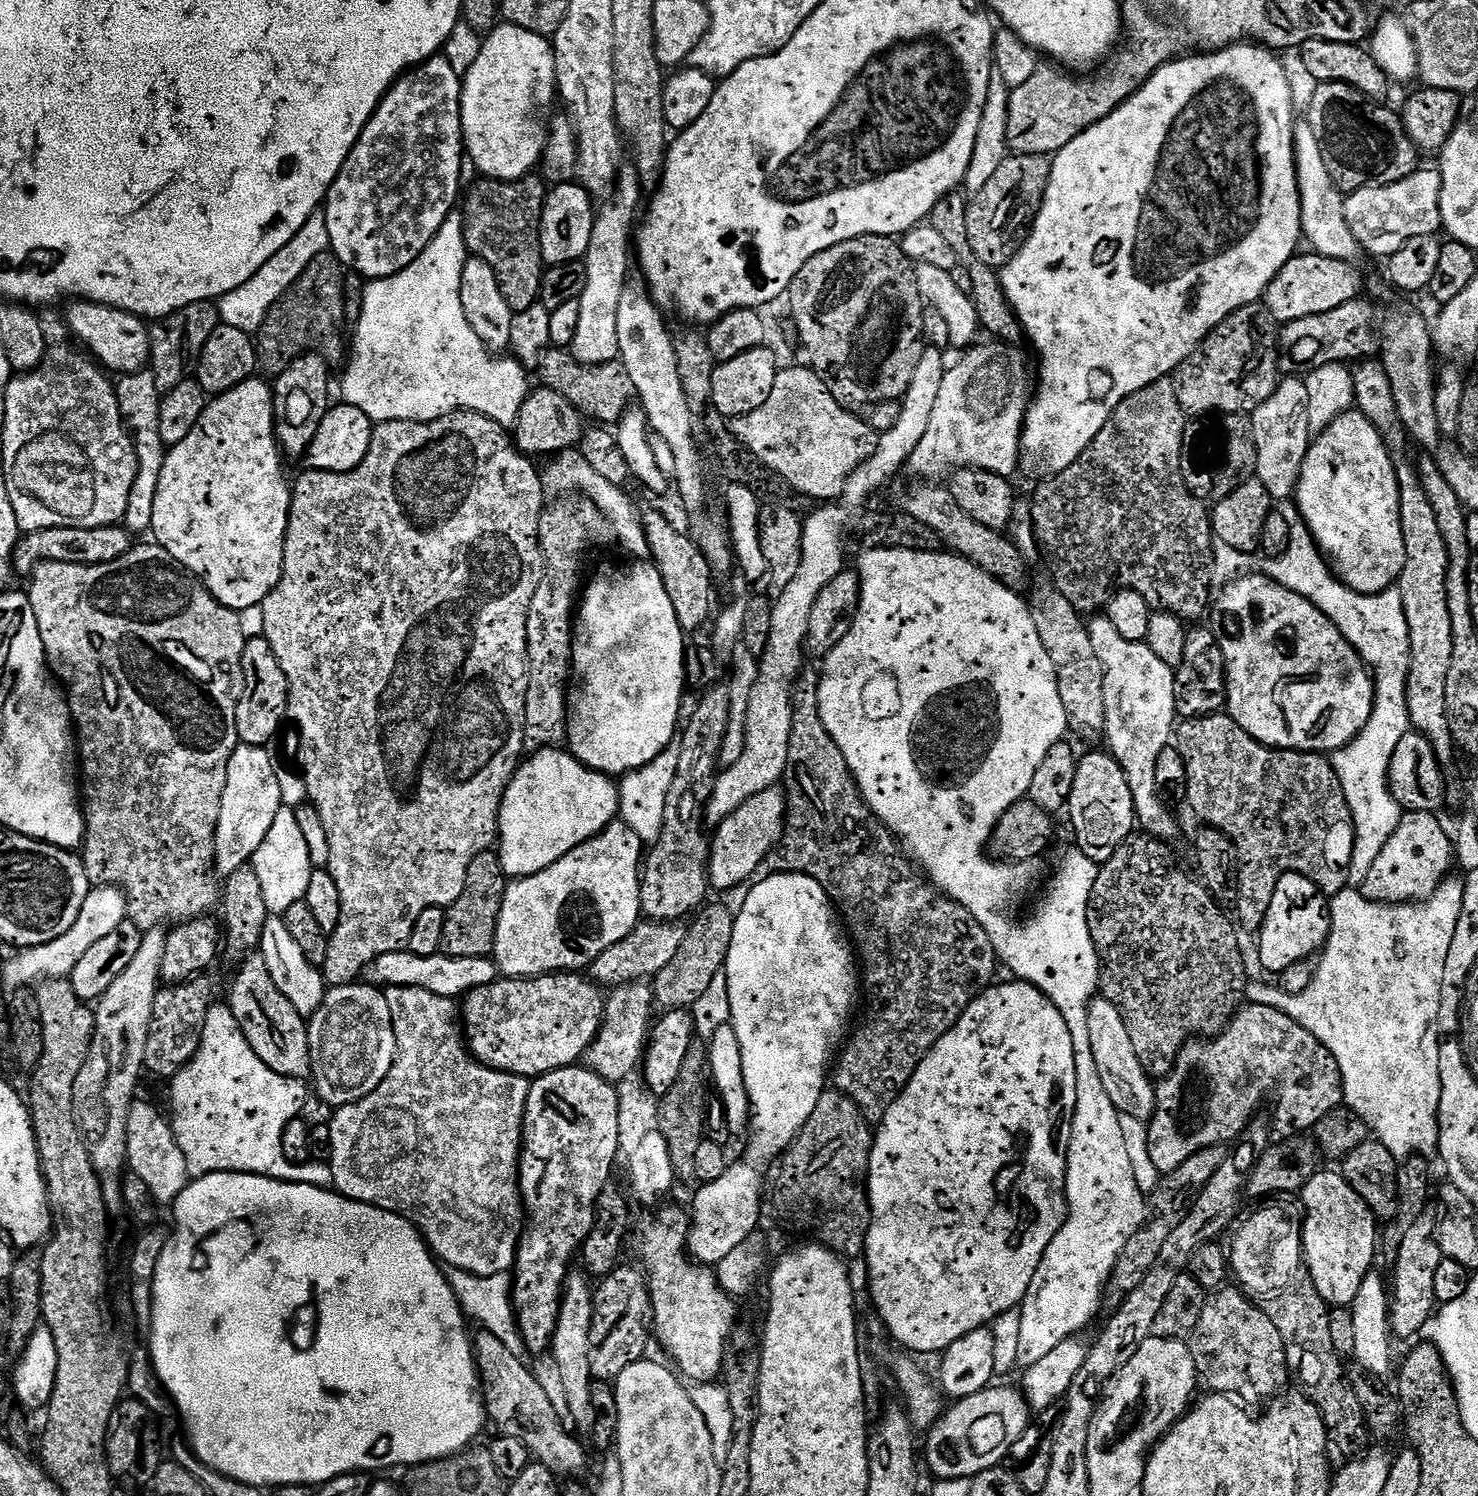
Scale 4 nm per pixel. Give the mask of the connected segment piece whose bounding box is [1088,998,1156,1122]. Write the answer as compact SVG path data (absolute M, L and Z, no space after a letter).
M1096 998L1088 1005L1088 1022L1090 1050L1094 1050L1094 1063L1106 1086L1106 1094L1110 1094L1110 1102L1114 1102L1121 1116L1145 1122L1151 1120L1156 1109L1156 1089L1142 1062L1138 1062L1138 1054L1134 1054L1134 1042L1130 1042L1130 1033L1126 1031L1126 1022L1122 1022L1122 1014L1118 1014L1109 1000Z

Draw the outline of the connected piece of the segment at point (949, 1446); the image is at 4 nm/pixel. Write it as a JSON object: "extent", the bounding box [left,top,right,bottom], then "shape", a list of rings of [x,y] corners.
{"extent":[926,1386,1032,1480],"shape":[[[989,1386],[984,1390],[980,1391],[978,1394],[970,1395],[966,1399],[960,1401],[955,1401],[951,1406],[952,1408],[948,1409],[941,1415],[941,1417],[934,1423],[934,1425],[929,1429],[927,1433],[928,1438],[926,1440],[926,1462],[929,1468],[932,1470],[934,1476],[937,1479],[941,1480],[950,1480],[958,1478],[967,1478],[971,1479],[976,1476],[978,1473],[985,1472],[986,1469],[999,1467],[1003,1462],[1006,1454],[1009,1452],[1010,1448],[1021,1438],[1022,1434],[1025,1432],[1028,1426],[1028,1420],[1032,1416],[1030,1407],[1019,1389],[1012,1388],[996,1388],[997,1386]]]}

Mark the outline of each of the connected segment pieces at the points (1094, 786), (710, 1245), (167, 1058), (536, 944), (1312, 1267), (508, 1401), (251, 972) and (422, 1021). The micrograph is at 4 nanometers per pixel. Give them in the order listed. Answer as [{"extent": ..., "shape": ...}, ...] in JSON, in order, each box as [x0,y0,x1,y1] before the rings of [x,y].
[{"extent":[1066,751,1137,866],"shape":[[[1107,751],[1088,752],[1076,761],[1076,773],[1074,774],[1074,790],[1070,790],[1066,816],[1072,819],[1072,832],[1076,835],[1075,847],[1086,858],[1090,858],[1097,866],[1105,864],[1111,855],[1118,850],[1120,844],[1133,835],[1132,827],[1137,827],[1136,807],[1134,798],[1130,794],[1130,782],[1126,782],[1126,774],[1122,766]]]},{"extent":[686,1162,763,1266],"shape":[[[736,1162],[729,1163],[726,1174],[722,1174],[722,1178],[704,1184],[701,1192],[696,1196],[696,1209],[692,1212],[692,1224],[690,1220],[686,1228],[688,1255],[705,1266],[715,1266],[722,1262],[722,1258],[726,1258],[726,1254],[730,1254],[730,1250],[734,1250],[734,1246],[746,1242],[749,1236],[757,1231],[756,1223],[760,1220],[760,1191],[763,1188],[760,1172],[754,1165],[736,1164]]]},{"extent":[144,975,212,1076],"shape":[[[207,975],[195,976],[181,984],[161,987],[154,998],[154,1014],[150,1018],[150,1034],[146,1042],[144,1067],[156,1076],[178,1075],[200,1049],[206,1026],[206,1014],[212,1009],[212,984]]]},{"extent":[494,822,642,978],"shape":[[[613,822],[586,843],[570,850],[570,854],[558,858],[558,862],[546,870],[513,879],[504,892],[502,910],[498,914],[494,953],[497,969],[508,978],[531,978],[587,969],[602,950],[610,950],[614,942],[622,942],[622,938],[641,923],[641,875],[642,845],[638,834],[623,822]]]},{"extent":[1302,1170,1378,1306],"shape":[[[1317,1170],[1314,1178],[1306,1182],[1302,1193],[1302,1239],[1304,1263],[1318,1290],[1330,1306],[1351,1306],[1358,1294],[1358,1286],[1373,1271],[1372,1259],[1378,1256],[1378,1227],[1368,1204],[1339,1171]]]},{"extent":[474,1330,588,1478],"shape":[[[480,1330],[474,1336],[476,1371],[480,1373],[484,1411],[487,1423],[496,1436],[518,1438],[531,1450],[539,1463],[560,1478],[580,1478],[588,1468],[584,1448],[564,1429],[561,1413],[554,1410],[554,1402],[542,1390],[542,1382],[535,1371],[531,1372],[520,1361],[521,1357],[510,1346],[505,1346],[494,1334]]]},{"extent":[226,954,312,1081],"shape":[[[252,954],[239,965],[236,977],[232,980],[232,989],[228,992],[226,1003],[231,1008],[246,1042],[274,1070],[283,1076],[295,1080],[307,1081],[312,1074],[310,1062],[310,1042],[308,1041],[308,1025],[305,1017],[294,1010],[286,994],[274,986],[274,978],[270,978],[270,970],[266,970],[263,956]]]},{"extent":[331,988,529,1276],"shape":[[[421,988],[387,989],[388,1005],[394,1026],[396,1039],[396,1057],[390,1066],[390,1074],[366,1098],[353,1104],[335,1109],[331,1114],[332,1130],[332,1169],[331,1187],[341,1196],[357,1200],[363,1204],[373,1204],[387,1212],[398,1214],[409,1220],[417,1232],[424,1237],[429,1249],[448,1268],[466,1270],[470,1274],[489,1276],[490,1274],[511,1273],[516,1267],[516,1255],[520,1245],[520,1236],[524,1233],[526,1209],[524,1198],[520,1194],[520,1153],[524,1142],[524,1111],[528,1101],[529,1081],[522,1076],[509,1072],[499,1072],[481,1064],[466,1047],[466,1037],[462,1031],[462,1020],[458,1015],[458,1004],[451,996],[430,994],[430,990]]]}]

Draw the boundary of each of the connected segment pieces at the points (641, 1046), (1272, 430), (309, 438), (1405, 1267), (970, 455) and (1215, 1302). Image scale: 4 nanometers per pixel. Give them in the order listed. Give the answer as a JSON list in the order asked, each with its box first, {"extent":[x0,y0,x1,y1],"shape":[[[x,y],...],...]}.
[{"extent":[583,980,654,1086],"shape":[[[635,980],[629,984],[620,984],[607,993],[604,1001],[604,1021],[600,1033],[590,1042],[584,1052],[583,1067],[589,1068],[606,1082],[614,1086],[641,1067],[644,1058],[644,1049],[648,1047],[650,1029],[654,1023],[654,997],[652,984]]]},{"extent":[1250,378,1310,501],"shape":[[[1284,378],[1274,394],[1250,413],[1254,430],[1254,446],[1258,446],[1258,466],[1255,479],[1270,490],[1273,501],[1291,501],[1300,481],[1302,462],[1310,443],[1310,394],[1306,394],[1304,380]]]},{"extent":[271,354,330,457],"shape":[[[315,354],[300,356],[280,376],[275,377],[271,385],[272,409],[276,419],[276,440],[280,443],[283,455],[303,457],[322,426],[322,418],[329,410],[328,371],[330,365]]]},{"extent":[1390,1210,1441,1341],"shape":[[[1425,1210],[1412,1222],[1410,1230],[1402,1238],[1402,1246],[1396,1252],[1396,1273],[1390,1276],[1390,1327],[1397,1341],[1420,1336],[1426,1320],[1437,1307],[1434,1298],[1434,1273],[1441,1260],[1440,1247],[1436,1245],[1436,1221],[1431,1211]]]},{"extent":[907,342,1034,482],"shape":[[[988,342],[992,344],[980,344],[969,347],[967,351],[963,353],[964,356],[956,365],[949,367],[944,373],[942,378],[942,387],[938,394],[934,405],[934,411],[930,418],[930,430],[926,430],[925,436],[922,438],[922,442],[918,442],[918,446],[914,450],[914,454],[908,459],[907,467],[912,468],[912,472],[916,476],[925,476],[923,479],[928,482],[939,481],[941,478],[947,477],[950,470],[957,468],[981,468],[987,472],[993,472],[999,476],[1006,476],[1009,478],[1015,477],[1015,472],[1018,472],[1020,468],[1020,436],[1024,433],[1024,418],[1028,415],[1028,405],[1034,395],[1034,376],[1028,373],[1028,364],[1024,361],[1022,353],[1008,342]]]},{"extent":[1190,1290,1290,1400],"shape":[[[1217,1290],[1205,1299],[1202,1306],[1202,1318],[1198,1318],[1198,1326],[1194,1326],[1190,1337],[1190,1347],[1196,1375],[1201,1381],[1209,1384],[1216,1394],[1227,1394],[1232,1398],[1244,1400],[1264,1400],[1267,1396],[1279,1397],[1284,1383],[1289,1383],[1290,1373],[1286,1362],[1286,1350],[1282,1346],[1282,1334],[1274,1327],[1274,1322],[1262,1314],[1262,1310],[1249,1300],[1243,1291],[1228,1292]]]}]

